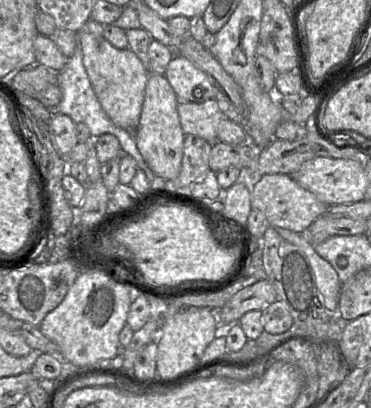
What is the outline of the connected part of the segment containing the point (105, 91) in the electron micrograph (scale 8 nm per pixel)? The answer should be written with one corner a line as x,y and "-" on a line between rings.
82,29
77,31
77,43
83,53
83,64
94,93
110,120
119,128
135,131
140,121
149,73
129,48
118,49
103,36

